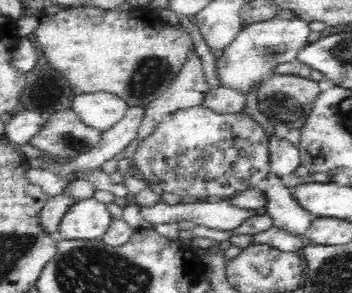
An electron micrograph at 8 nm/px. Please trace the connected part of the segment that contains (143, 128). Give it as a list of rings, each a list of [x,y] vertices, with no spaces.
[[[196,53],[179,73],[179,77],[171,83],[171,87],[164,91],[161,97],[147,104],[146,117],[139,127],[135,143],[141,144],[151,138],[172,113],[201,105],[209,88],[203,75],[200,58]]]

